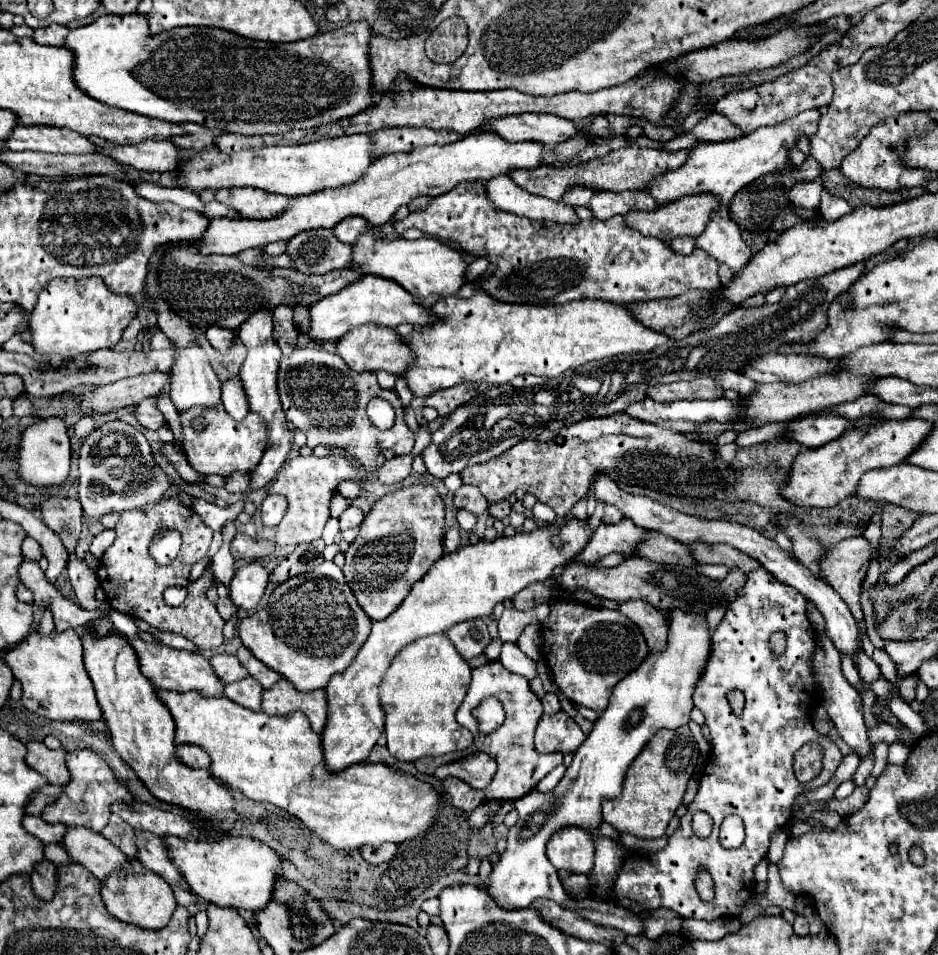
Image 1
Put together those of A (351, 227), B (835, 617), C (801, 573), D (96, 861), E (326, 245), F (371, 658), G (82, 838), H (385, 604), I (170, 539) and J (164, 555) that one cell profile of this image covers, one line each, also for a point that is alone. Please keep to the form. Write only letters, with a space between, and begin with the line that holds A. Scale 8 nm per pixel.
A
B C
D G
E
F
H
I J

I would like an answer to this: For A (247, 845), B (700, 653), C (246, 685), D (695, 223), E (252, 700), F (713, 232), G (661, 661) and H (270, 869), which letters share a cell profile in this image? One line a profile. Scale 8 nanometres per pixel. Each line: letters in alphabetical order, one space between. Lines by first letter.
A H
B G
C E
D
F

